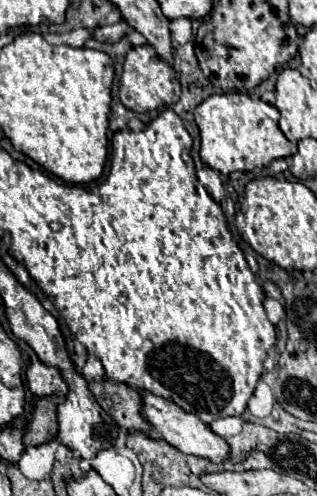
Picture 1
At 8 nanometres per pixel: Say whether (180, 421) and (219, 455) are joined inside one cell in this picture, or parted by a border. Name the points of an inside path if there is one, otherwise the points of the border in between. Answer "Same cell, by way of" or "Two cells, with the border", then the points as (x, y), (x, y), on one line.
Same cell, by way of (196, 444)

